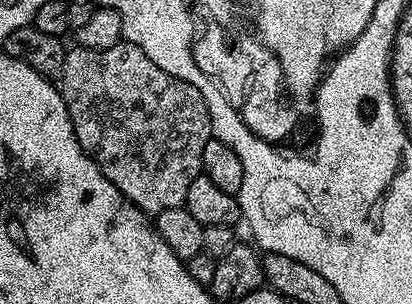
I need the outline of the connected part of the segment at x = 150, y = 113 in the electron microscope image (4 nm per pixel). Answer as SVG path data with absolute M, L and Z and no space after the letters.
M122 42L111 46L107 50L91 50L80 46L70 47L66 51L63 70L59 77L59 91L63 102L67 106L67 114L71 118L71 126L75 130L75 138L79 142L79 146L100 166L104 176L136 208L141 209L146 214L156 214L163 210L171 210L184 205L191 182L195 182L195 178L202 175L203 148L211 139L211 122L209 121L207 102L203 102L203 94L199 94L199 90L195 90L195 86L191 86L191 82L183 82L179 78L167 74L167 70L159 70L159 66L155 66L155 62L151 62L151 58L147 58L147 54L143 54L143 50L139 50L139 46Z

